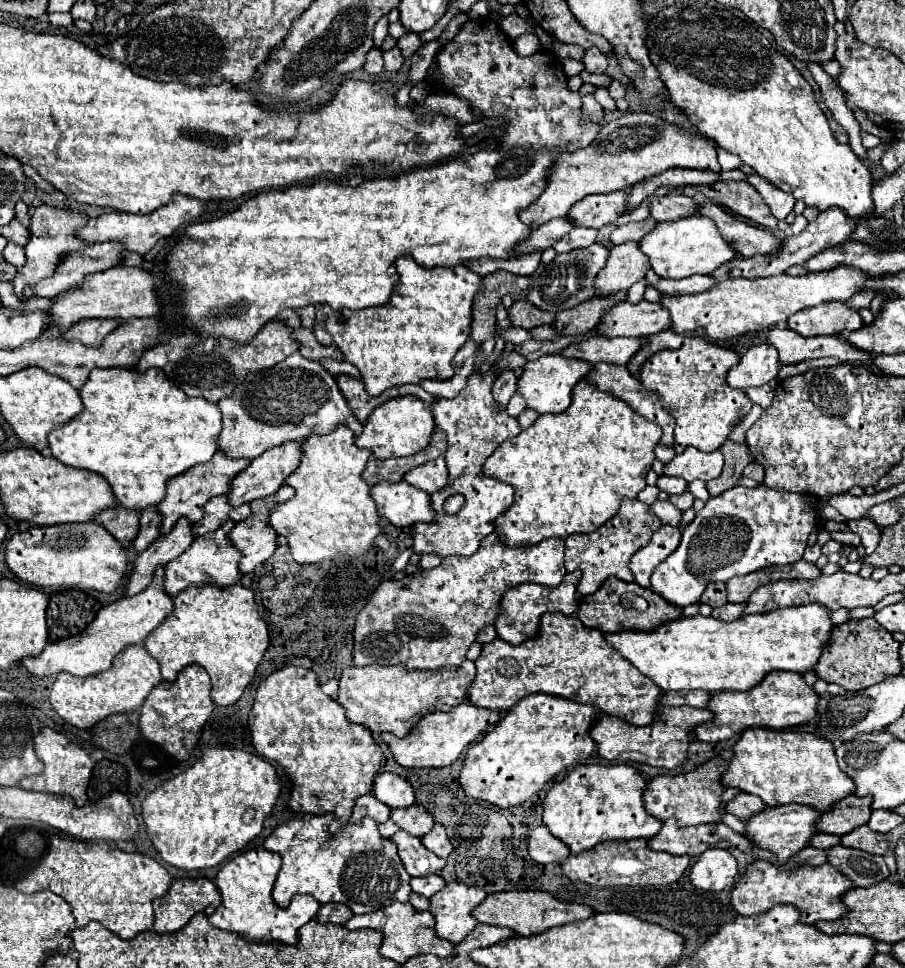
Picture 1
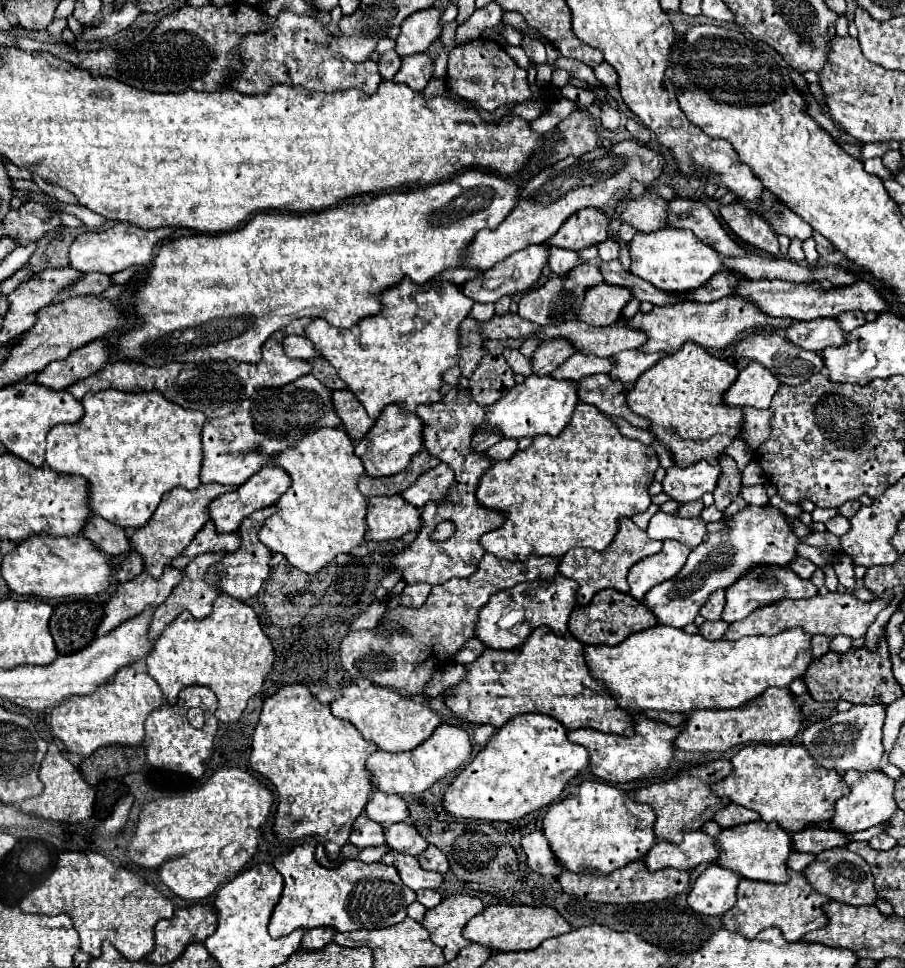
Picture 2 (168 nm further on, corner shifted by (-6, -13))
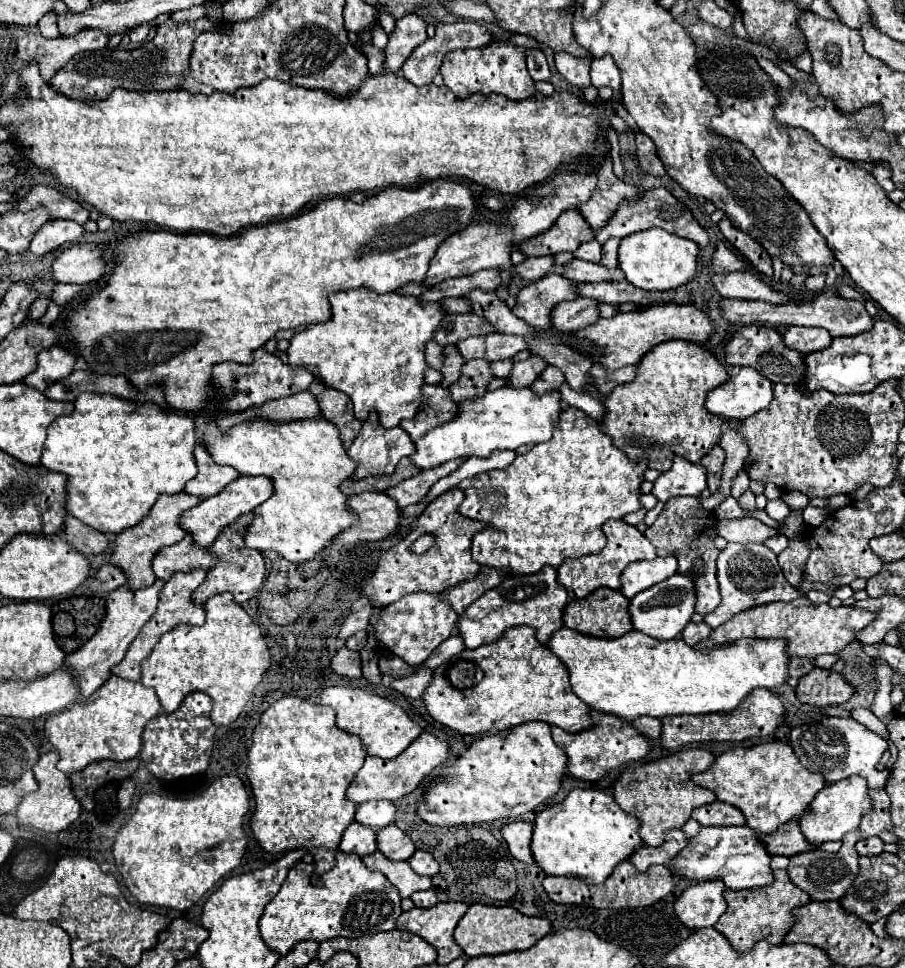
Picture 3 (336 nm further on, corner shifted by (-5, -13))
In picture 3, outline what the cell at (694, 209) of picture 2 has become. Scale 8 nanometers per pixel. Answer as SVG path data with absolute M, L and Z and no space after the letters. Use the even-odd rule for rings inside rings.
M654 188L654 190L644 190L638 198L632 198L632 200L624 200L618 210L612 214L610 222L606 222L606 226L602 230L598 230L594 236L600 244L604 244L608 238L624 238L628 234L634 234L634 232L640 232L640 230L648 230L648 228L662 228L670 234L676 234L676 236L682 236L682 238L688 238L692 242L696 242L698 246L706 246L708 244L708 234L706 230L694 220L692 212L682 204L678 202L666 188Z

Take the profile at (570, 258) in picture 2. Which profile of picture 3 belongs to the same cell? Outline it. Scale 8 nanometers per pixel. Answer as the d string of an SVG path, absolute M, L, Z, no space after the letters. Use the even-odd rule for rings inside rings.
M540 256L540 258L526 258L522 264L514 266L514 270L522 280L538 280L546 276L552 270L552 266L554 266L552 256Z

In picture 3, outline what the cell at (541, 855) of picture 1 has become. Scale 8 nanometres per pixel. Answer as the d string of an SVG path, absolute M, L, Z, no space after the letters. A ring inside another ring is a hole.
M510 822L500 830L504 842L508 844L510 854L524 862L524 864L534 864L532 850L530 850L530 840L532 840L532 824L528 822Z

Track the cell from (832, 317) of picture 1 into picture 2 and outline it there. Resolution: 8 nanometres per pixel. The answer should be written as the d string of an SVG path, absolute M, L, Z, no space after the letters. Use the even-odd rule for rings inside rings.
M817 318L809 322L797 322L787 328L787 338L803 350L821 352L827 346L841 346L847 342L839 322L835 318Z

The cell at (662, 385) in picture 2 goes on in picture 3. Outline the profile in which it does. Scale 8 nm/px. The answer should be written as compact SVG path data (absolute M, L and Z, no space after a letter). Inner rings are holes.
M686 340L664 342L662 346L654 346L654 350L638 362L636 378L632 382L618 384L604 396L604 418L600 420L600 428L630 460L648 460L648 466L660 472L670 470L674 456L698 464L702 456L718 444L724 424L720 416L714 416L704 408L704 400L708 390L726 380L728 374L724 366L706 350L706 346Z

